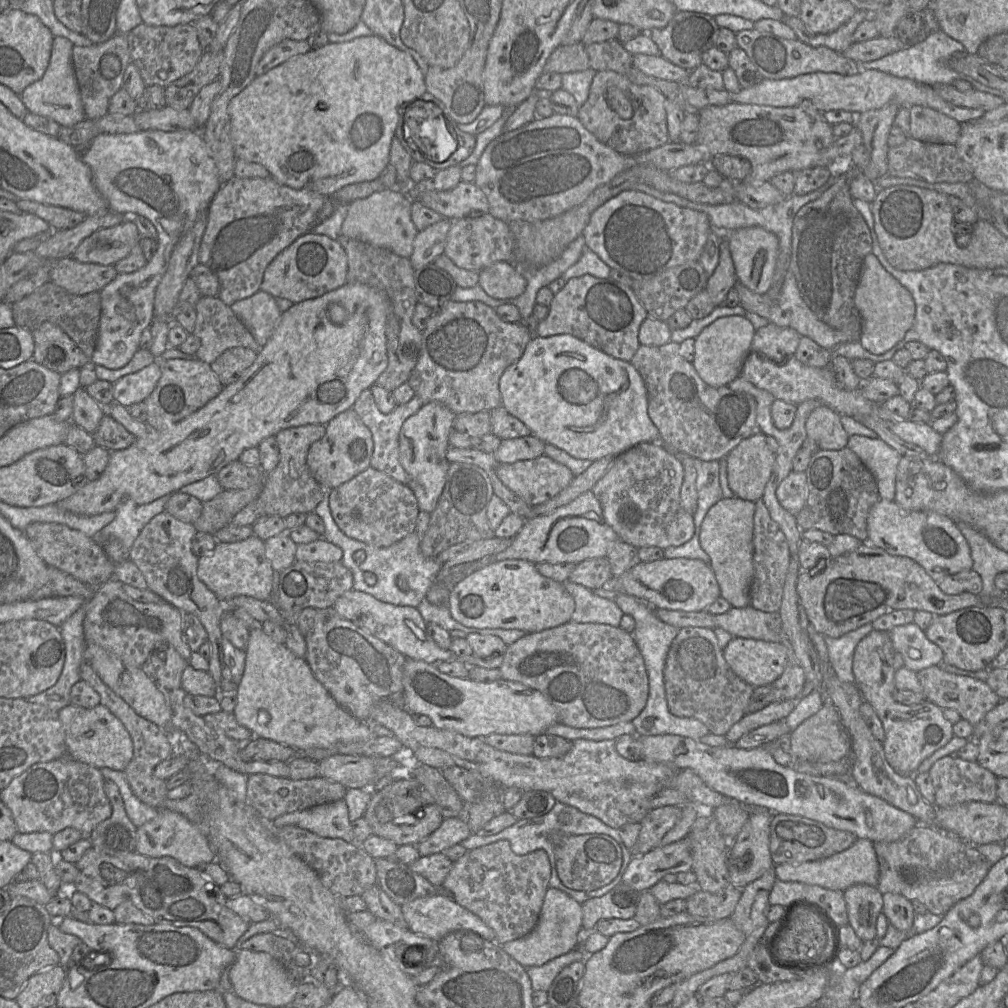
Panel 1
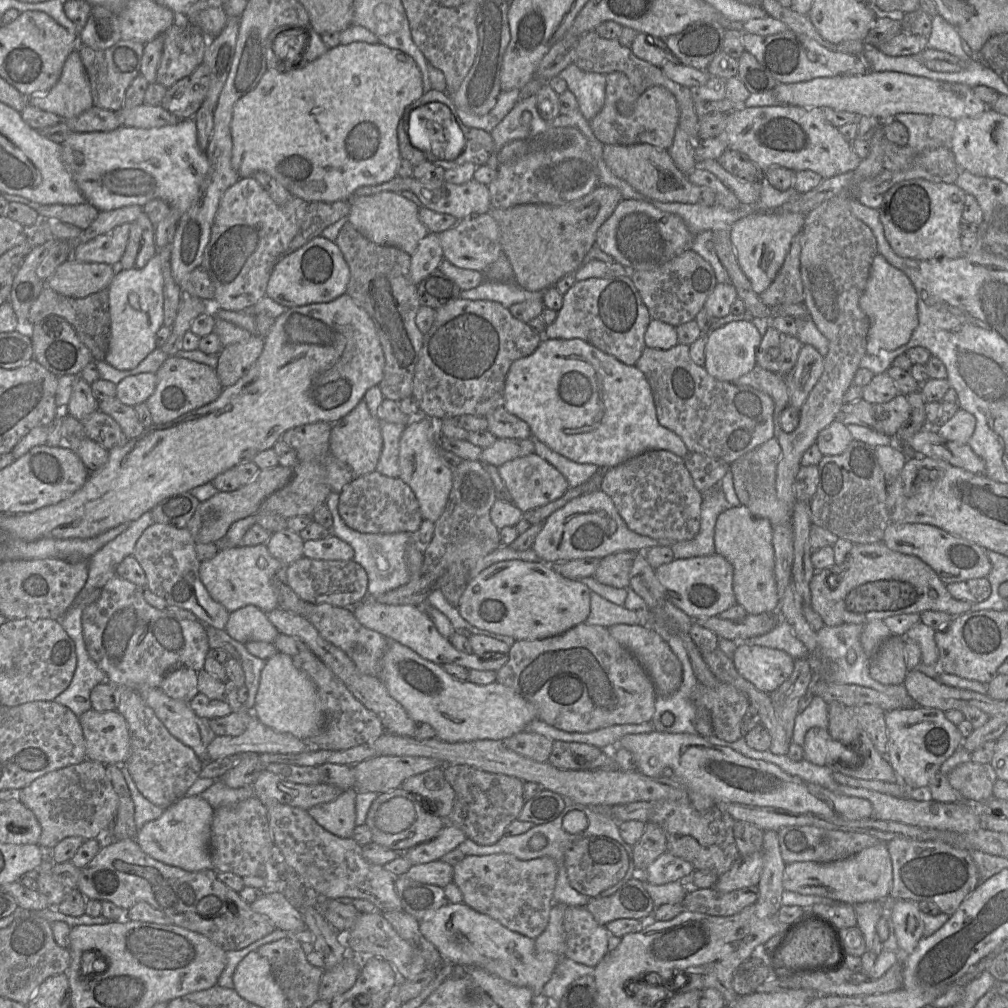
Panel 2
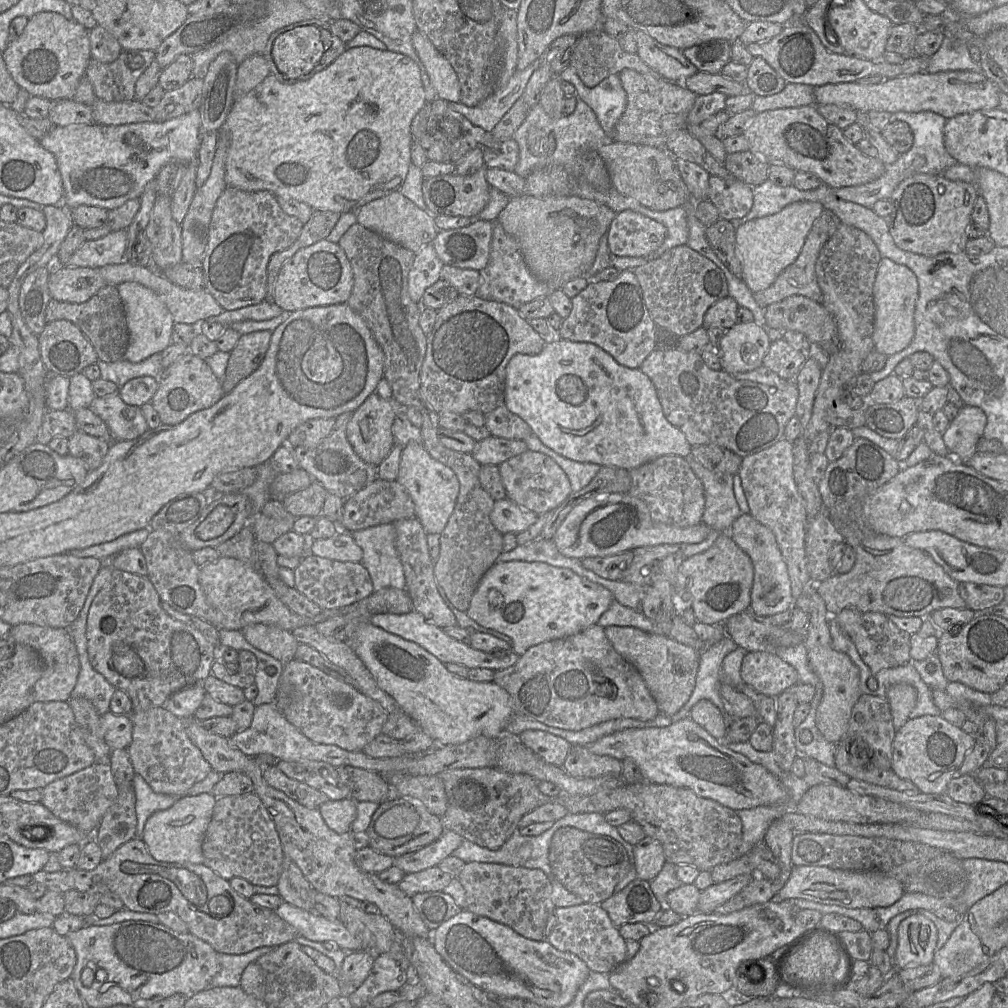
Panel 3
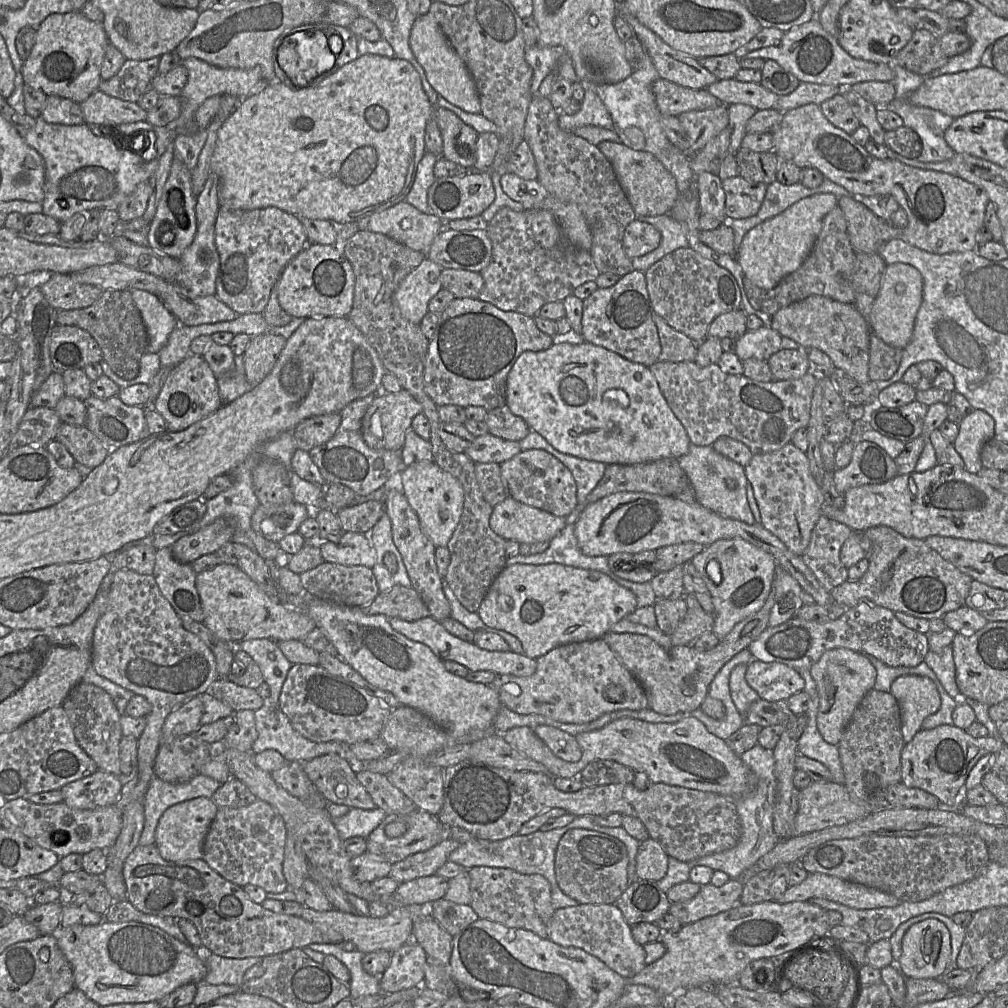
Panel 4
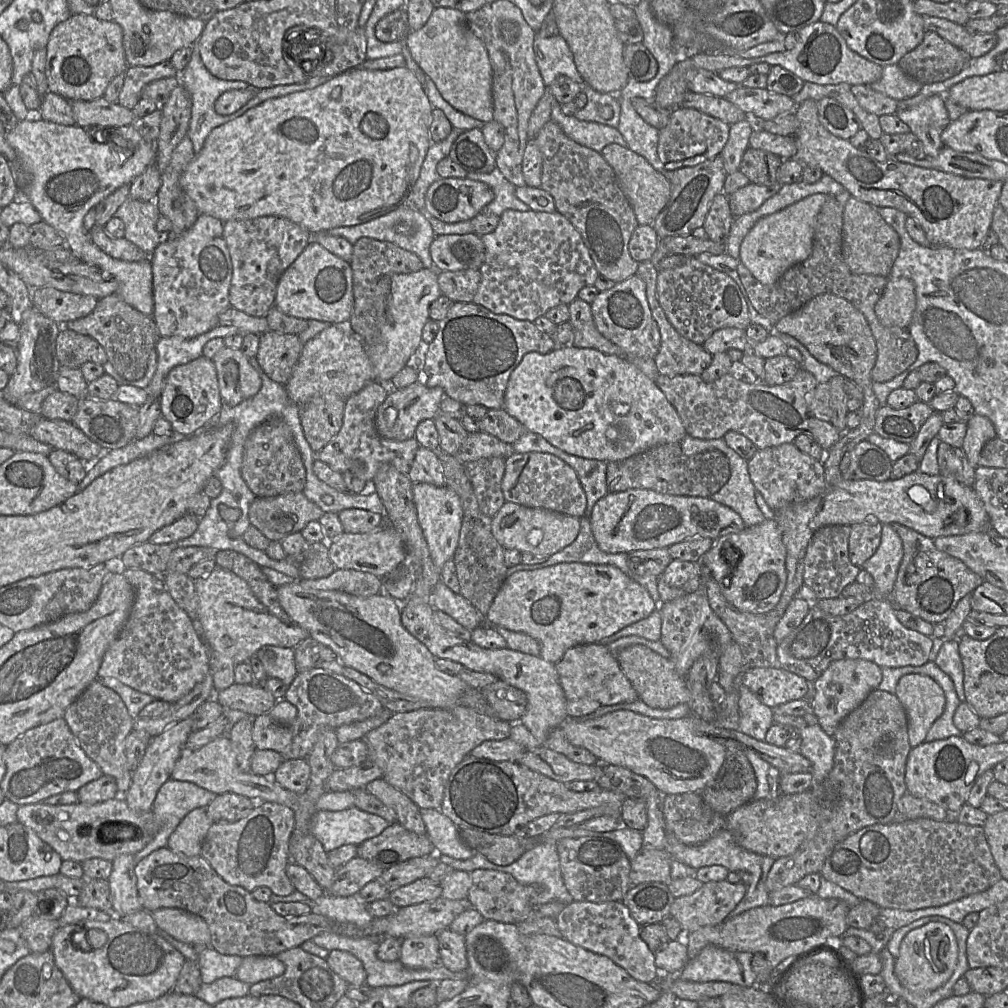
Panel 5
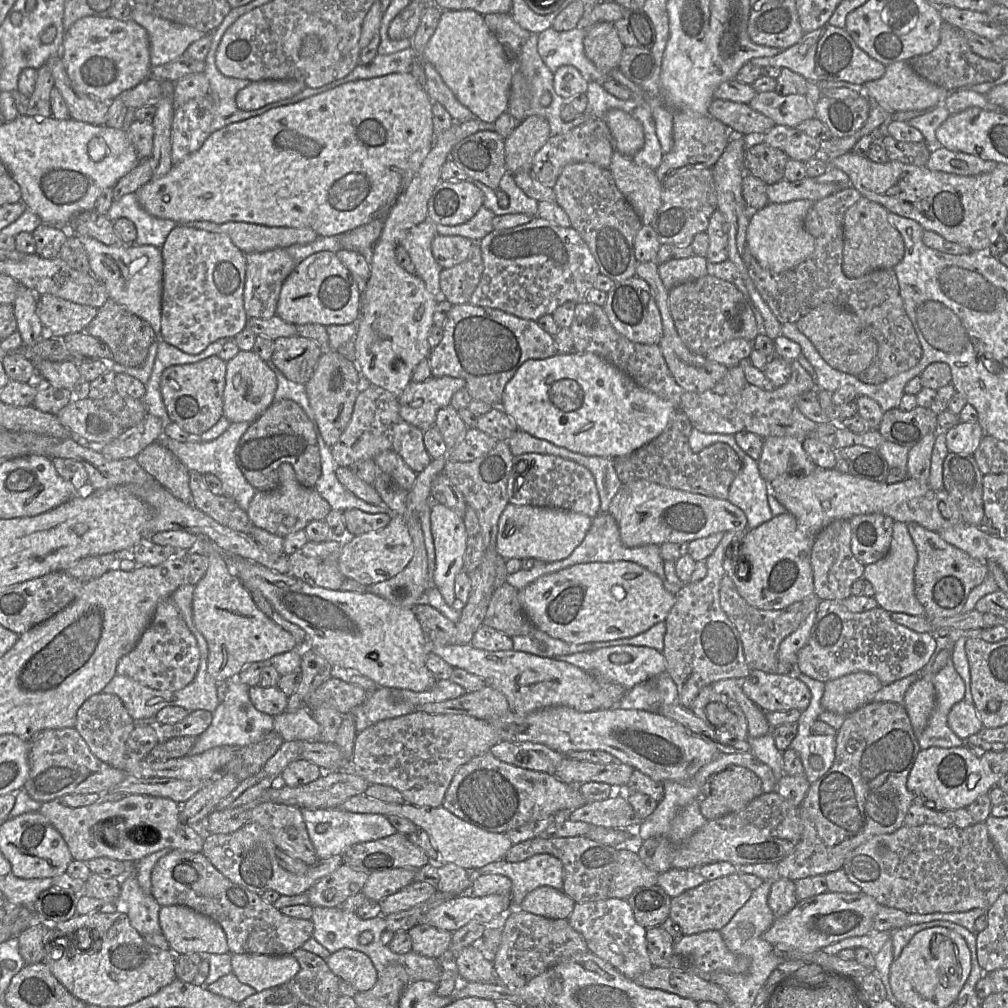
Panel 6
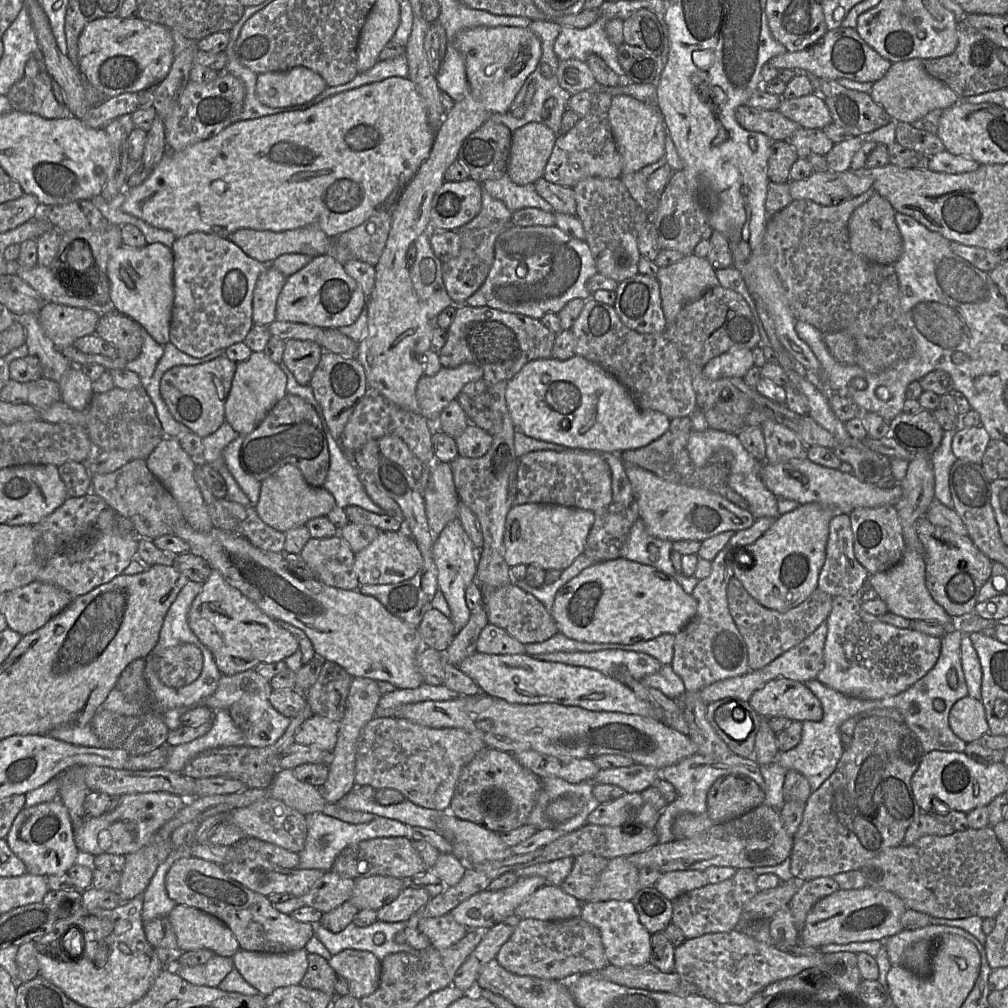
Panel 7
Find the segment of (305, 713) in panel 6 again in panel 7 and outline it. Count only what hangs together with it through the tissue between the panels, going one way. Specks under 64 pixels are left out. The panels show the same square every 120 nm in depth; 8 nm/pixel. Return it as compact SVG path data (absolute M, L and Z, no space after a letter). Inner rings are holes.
M312 714L299 727L294 741L302 745L314 745L332 753L337 742L340 722Z

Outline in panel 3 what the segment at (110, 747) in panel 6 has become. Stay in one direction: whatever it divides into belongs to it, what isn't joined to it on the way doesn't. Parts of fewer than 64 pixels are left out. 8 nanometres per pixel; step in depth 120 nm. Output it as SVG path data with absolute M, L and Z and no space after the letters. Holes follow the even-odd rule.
M71 697L67 702L73 711L85 743L95 755L95 761L109 764L113 750L104 740L103 729L100 725L100 714L95 706L82 697Z

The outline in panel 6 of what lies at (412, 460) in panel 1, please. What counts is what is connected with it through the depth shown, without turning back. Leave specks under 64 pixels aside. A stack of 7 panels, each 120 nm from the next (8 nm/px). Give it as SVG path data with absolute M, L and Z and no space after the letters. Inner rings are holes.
M432 503L430 519L435 547L433 585L440 591L445 602L461 613L465 605L456 598L455 578L458 573L463 571L464 555L467 548L467 531L465 524L460 515L441 503Z

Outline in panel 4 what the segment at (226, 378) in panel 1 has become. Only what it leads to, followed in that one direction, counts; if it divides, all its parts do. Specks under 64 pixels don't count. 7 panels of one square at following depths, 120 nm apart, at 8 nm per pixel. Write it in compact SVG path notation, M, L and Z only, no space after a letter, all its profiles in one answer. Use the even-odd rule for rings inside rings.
M271 332L252 337L242 355L245 377L249 383L258 384L270 373L286 340Z

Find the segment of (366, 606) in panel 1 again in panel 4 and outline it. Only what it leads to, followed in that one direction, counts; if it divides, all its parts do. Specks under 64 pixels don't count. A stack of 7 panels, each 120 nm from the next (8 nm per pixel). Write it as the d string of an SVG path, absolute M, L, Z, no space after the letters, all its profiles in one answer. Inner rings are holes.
M425 617L415 621L404 621L398 618L389 618L391 627L404 635L406 638L420 642L428 646L432 652L442 661L454 661L462 664L469 671L492 671L496 675L513 675L527 677L535 673L537 667L536 659L529 658L525 654L509 651L489 651L480 648L474 642L467 642L451 634L446 628L433 617Z

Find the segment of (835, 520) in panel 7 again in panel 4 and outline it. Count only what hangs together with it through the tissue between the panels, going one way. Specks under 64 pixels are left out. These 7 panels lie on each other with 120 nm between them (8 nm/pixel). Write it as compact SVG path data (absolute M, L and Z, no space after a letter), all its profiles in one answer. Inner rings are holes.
M821 514L812 530L810 542L801 555L829 593L848 580L848 568L840 561L840 549L852 532L845 524Z

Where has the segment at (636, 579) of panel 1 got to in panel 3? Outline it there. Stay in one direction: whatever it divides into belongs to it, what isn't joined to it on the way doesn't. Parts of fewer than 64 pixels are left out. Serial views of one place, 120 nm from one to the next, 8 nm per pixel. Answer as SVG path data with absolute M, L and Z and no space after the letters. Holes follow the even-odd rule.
M720 533L706 551L685 558L679 571L688 579L690 607L698 622L722 624L730 616L749 610L754 568L751 558L733 541L728 533Z

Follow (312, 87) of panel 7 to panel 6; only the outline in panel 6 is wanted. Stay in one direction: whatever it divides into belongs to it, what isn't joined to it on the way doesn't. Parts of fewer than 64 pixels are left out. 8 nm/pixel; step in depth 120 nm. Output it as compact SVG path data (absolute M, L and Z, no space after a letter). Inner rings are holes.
M294 79L255 81L238 91L235 102L241 110L255 110L295 96L305 88L307 87L303 82Z

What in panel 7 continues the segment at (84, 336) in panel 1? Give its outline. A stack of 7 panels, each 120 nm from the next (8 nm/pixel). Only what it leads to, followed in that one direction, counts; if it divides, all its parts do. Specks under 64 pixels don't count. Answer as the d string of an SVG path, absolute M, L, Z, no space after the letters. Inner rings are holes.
M111 311L100 315L95 334L110 343L116 349L116 356L125 361L131 362L136 359L142 351L142 326L118 311Z

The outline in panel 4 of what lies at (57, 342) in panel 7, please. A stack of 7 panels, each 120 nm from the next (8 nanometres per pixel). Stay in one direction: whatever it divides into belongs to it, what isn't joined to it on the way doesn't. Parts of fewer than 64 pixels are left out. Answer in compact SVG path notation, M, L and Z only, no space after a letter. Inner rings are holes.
M53 273L40 290L56 311L89 307L103 292L97 286L76 282L67 273Z

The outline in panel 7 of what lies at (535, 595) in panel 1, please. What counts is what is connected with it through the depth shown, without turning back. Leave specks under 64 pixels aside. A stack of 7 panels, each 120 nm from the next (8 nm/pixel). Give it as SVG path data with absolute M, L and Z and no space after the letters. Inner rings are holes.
M625 558L595 563L567 582L556 594L550 610L559 632L588 643L635 644L661 634L677 634L692 619L697 602L672 577L656 568Z

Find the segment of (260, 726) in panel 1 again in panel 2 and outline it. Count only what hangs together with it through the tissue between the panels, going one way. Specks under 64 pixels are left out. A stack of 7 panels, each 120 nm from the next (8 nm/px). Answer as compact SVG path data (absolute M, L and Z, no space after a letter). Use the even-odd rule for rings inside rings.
M281 652L266 660L261 672L259 689L252 713L267 727L277 732L290 733L304 741L317 735L326 724L326 717L315 684L305 672L294 666L291 656Z

